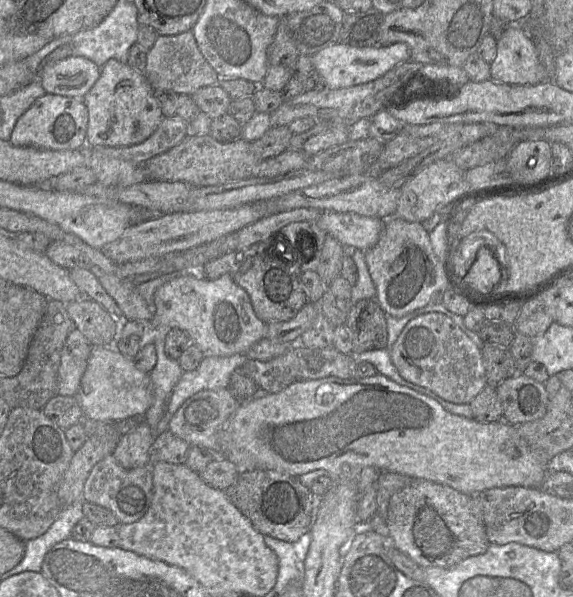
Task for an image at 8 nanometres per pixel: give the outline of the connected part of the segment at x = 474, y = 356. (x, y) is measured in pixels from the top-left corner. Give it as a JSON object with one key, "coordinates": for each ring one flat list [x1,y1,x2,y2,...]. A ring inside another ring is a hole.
{"coordinates":[[442,313,422,314,408,322,392,346,391,360,403,379,455,404,469,404,487,385,481,350]]}

